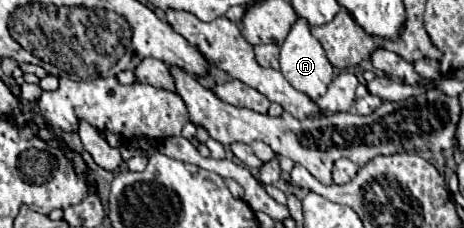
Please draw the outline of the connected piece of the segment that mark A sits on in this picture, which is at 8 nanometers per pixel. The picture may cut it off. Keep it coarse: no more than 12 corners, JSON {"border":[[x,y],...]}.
{"border":[[297,19],[281,45],[281,73],[319,99],[333,67],[309,23]]}

